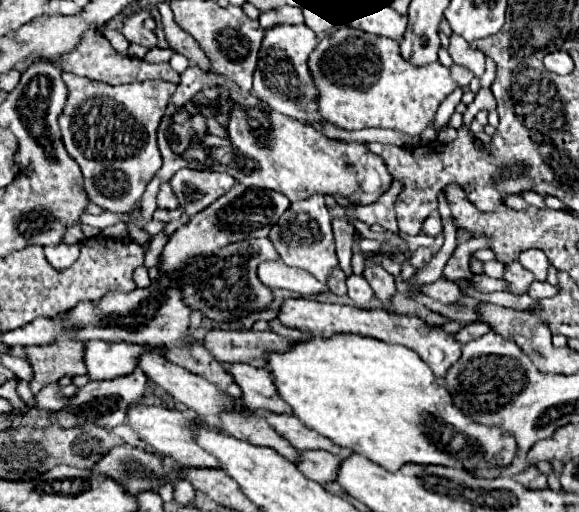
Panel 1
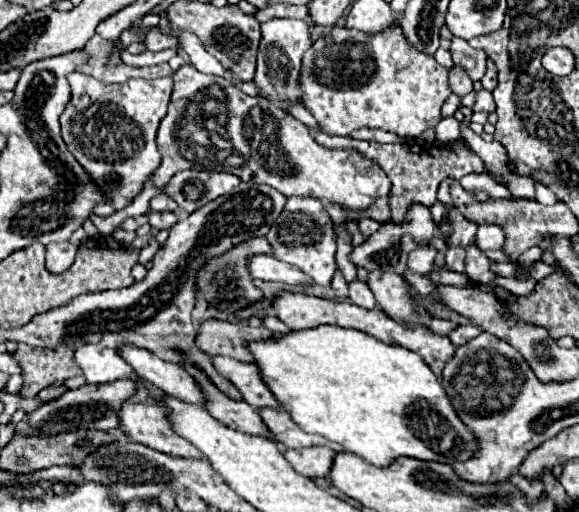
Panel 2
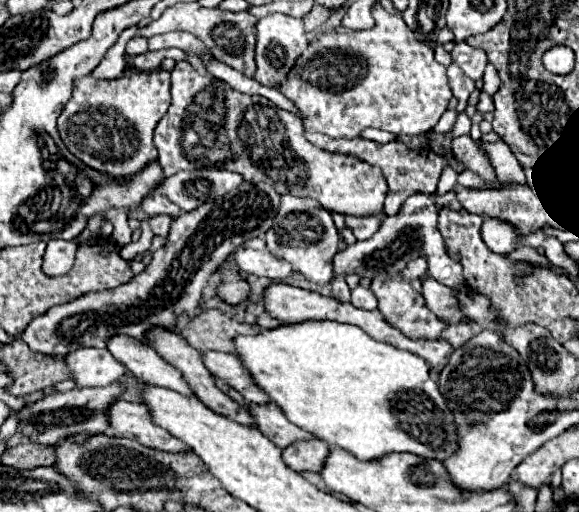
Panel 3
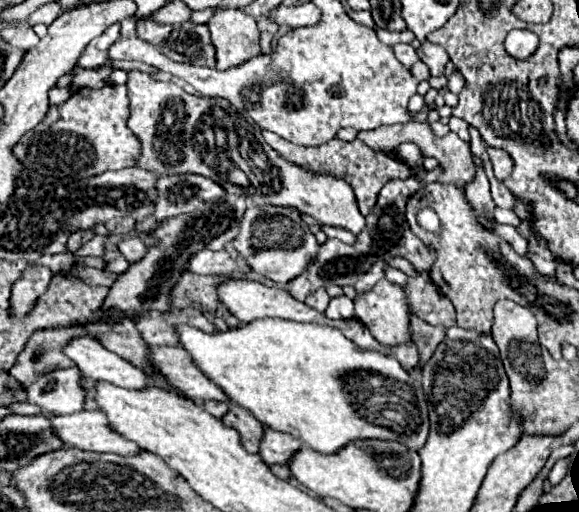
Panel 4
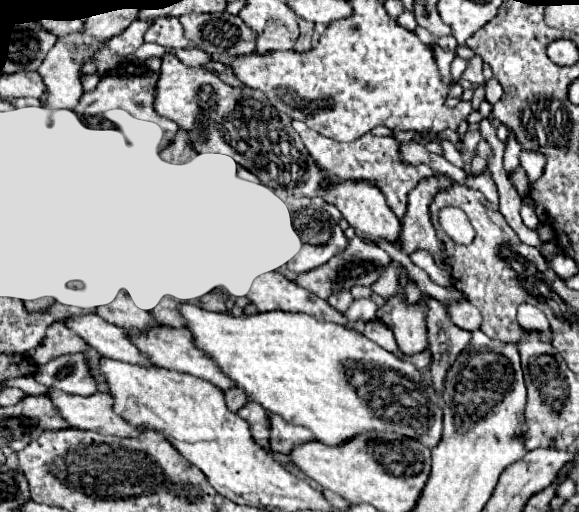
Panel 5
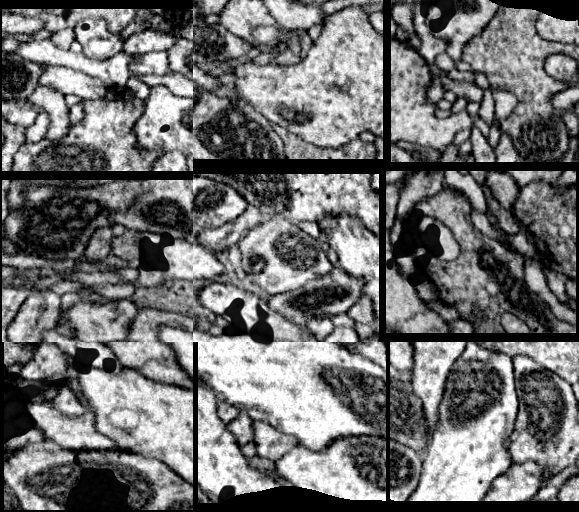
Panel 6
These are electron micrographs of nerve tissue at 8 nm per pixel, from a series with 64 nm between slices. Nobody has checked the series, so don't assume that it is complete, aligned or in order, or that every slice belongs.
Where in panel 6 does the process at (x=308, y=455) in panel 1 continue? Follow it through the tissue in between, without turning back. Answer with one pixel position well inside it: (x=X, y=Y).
(x=269, y=443)

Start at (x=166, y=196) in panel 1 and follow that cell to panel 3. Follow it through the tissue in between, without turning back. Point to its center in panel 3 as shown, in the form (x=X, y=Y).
(x=156, y=205)

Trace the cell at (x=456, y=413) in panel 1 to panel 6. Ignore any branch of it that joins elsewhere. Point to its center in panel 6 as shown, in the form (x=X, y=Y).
(x=305, y=386)

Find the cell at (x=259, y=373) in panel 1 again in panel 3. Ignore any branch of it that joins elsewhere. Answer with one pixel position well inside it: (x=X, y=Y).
(x=227, y=367)

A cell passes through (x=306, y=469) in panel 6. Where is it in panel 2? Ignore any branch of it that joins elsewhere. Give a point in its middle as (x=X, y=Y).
(x=428, y=496)

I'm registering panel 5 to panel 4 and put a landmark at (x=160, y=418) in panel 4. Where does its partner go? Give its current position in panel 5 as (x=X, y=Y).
(x=177, y=405)

